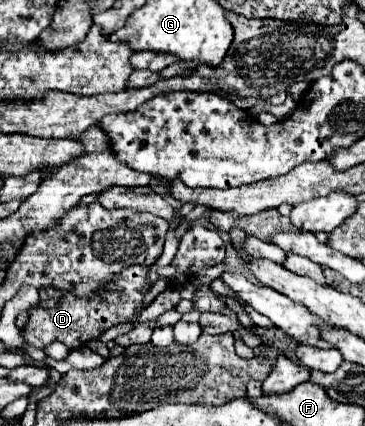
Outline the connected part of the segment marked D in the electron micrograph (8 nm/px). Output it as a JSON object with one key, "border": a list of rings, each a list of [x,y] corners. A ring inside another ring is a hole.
{"border":[[[133,265],[133,269],[125,269],[125,273],[119,273],[101,289],[99,295],[93,295],[89,299],[73,297],[73,293],[61,293],[61,289],[39,289],[39,305],[33,305],[29,309],[29,321],[23,329],[23,337],[27,343],[43,349],[45,345],[53,341],[61,341],[67,347],[77,347],[77,339],[81,343],[87,343],[95,337],[99,337],[103,331],[107,331],[113,325],[125,323],[133,317],[135,309],[141,307],[141,301],[147,287],[147,269],[141,265]]]}

